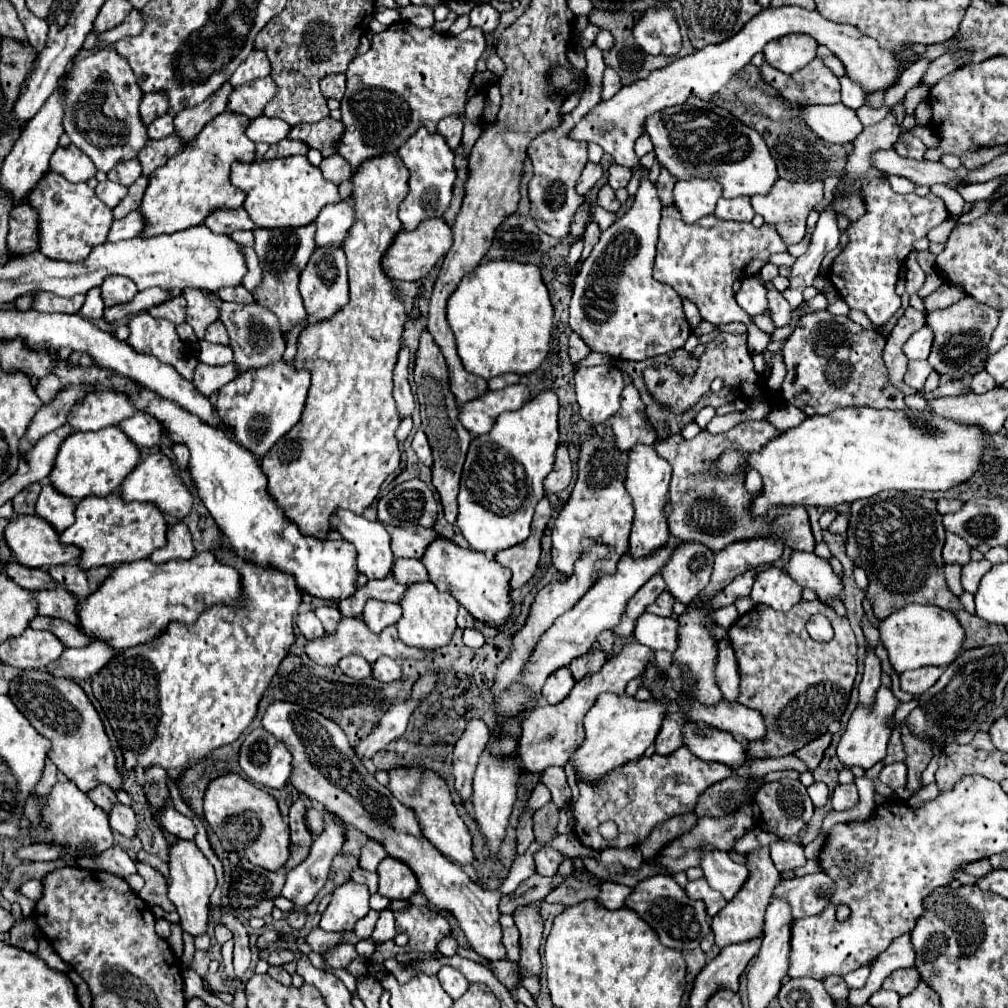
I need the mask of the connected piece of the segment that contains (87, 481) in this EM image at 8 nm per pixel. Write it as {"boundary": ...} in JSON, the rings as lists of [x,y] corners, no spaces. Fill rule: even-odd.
{"boundary":[[[107,426],[99,432],[73,432],[73,434],[69,434],[69,438],[63,440],[63,444],[59,448],[49,482],[61,494],[71,496],[75,500],[81,500],[85,496],[109,496],[111,492],[119,490],[121,482],[125,480],[125,474],[129,474],[129,470],[133,470],[133,466],[137,466],[139,460],[141,460],[141,452],[139,452],[137,444],[129,442],[129,436],[119,426]]]}

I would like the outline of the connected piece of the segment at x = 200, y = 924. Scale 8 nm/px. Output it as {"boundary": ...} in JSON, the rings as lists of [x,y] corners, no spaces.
{"boundary":[[[177,840],[169,854],[169,890],[167,896],[175,904],[179,912],[179,922],[185,932],[189,932],[193,938],[207,932],[209,926],[209,896],[213,894],[217,886],[215,870],[211,862],[203,856],[203,852],[195,846],[195,842],[189,840]]]}

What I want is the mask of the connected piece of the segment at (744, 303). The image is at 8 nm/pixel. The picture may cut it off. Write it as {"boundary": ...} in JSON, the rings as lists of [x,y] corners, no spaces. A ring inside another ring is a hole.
{"boundary":[[[753,276],[753,278],[745,278],[741,282],[739,292],[735,294],[737,304],[749,314],[749,316],[759,316],[759,314],[767,314],[769,308],[769,300],[767,300],[767,288],[763,286],[763,282]]]}

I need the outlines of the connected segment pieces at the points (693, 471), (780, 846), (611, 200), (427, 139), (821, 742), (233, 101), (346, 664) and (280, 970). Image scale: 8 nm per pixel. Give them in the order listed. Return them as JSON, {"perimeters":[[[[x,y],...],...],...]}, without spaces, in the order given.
{"perimeters":[[[[749,420],[733,426],[725,434],[709,434],[703,430],[693,440],[685,440],[683,436],[671,436],[663,442],[655,442],[655,450],[659,456],[669,460],[673,466],[673,478],[669,486],[671,496],[671,512],[669,512],[669,532],[675,538],[695,540],[711,548],[713,552],[719,552],[727,544],[741,540],[741,538],[759,538],[759,536],[773,536],[775,532],[785,536],[787,546],[801,550],[801,552],[813,552],[815,550],[815,538],[811,534],[809,516],[803,510],[803,506],[789,506],[789,508],[777,508],[769,510],[769,514],[761,518],[749,518],[749,504],[753,496],[747,494],[743,488],[743,474],[729,476],[729,478],[717,478],[711,476],[709,468],[719,454],[723,454],[727,448],[753,452],[759,450],[769,438],[775,438],[779,432],[765,420]]],[[[777,840],[771,844],[771,860],[779,872],[801,868],[807,860],[803,854],[803,846],[791,840]]],[[[605,184],[605,186],[599,190],[597,204],[603,206],[605,210],[609,210],[609,212],[617,212],[619,206],[621,206],[621,202],[617,202],[617,198],[615,198],[615,190],[613,190],[609,184]]],[[[423,126],[413,134],[401,148],[399,158],[409,170],[409,194],[399,208],[399,220],[405,230],[415,230],[421,222],[429,218],[441,218],[451,204],[453,198],[453,182],[455,182],[455,154],[447,146],[447,142],[439,134],[429,134]]],[[[825,732],[821,738],[817,738],[817,740],[813,740],[813,742],[809,742],[807,746],[803,746],[801,750],[797,750],[797,758],[799,760],[803,760],[805,764],[807,764],[807,768],[809,770],[815,770],[817,768],[817,764],[821,762],[821,758],[823,758],[823,752],[827,750],[827,746],[829,746],[829,742],[831,742],[831,734],[829,732]]],[[[271,76],[255,80],[251,84],[239,86],[231,92],[227,108],[237,114],[245,114],[247,118],[257,118],[263,114],[263,108],[277,96],[277,84]]],[[[351,654],[351,656],[341,658],[339,668],[341,668],[347,676],[357,678],[357,680],[371,676],[371,664],[369,664],[365,658],[361,658],[361,656],[353,656],[353,654]]],[[[269,966],[267,974],[269,974],[271,978],[275,978],[277,982],[285,984],[285,986],[289,986],[289,984],[291,984],[291,976],[289,976],[289,972],[287,972],[283,966]]]]}

